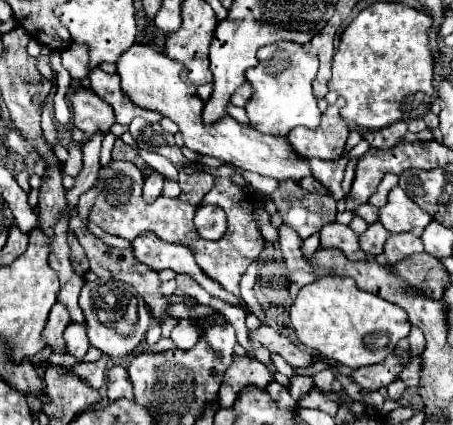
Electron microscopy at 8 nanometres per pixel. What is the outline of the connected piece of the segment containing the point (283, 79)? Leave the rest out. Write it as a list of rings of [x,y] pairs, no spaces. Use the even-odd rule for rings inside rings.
[[[275,42],[257,52],[259,64],[247,70],[247,82],[253,86],[253,98],[245,106],[251,128],[261,134],[285,136],[295,126],[315,128],[321,122],[317,98],[313,96],[311,82],[315,80],[319,60],[307,50],[307,46],[293,42]]]

